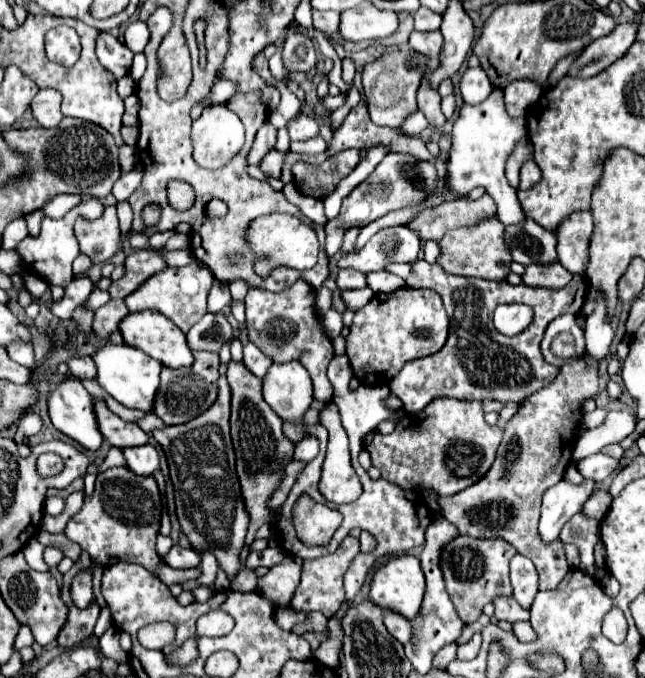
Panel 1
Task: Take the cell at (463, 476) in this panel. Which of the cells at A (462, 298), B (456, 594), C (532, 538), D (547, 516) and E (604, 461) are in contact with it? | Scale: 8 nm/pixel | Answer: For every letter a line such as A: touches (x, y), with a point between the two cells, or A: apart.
A: touches (444, 397)
B: apart
C: touches (485, 474)
D: apart
E: apart

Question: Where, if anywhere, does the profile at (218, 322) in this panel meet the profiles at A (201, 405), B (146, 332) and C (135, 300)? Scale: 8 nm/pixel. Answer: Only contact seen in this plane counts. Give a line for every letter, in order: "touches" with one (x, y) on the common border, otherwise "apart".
A: touches (206, 350)
B: touches (188, 343)
C: touches (195, 322)

